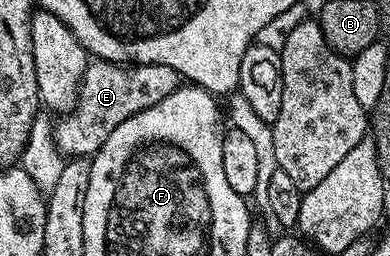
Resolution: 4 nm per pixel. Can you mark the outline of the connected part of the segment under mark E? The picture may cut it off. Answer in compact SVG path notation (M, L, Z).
M91 59L79 93L77 126L57 137L56 144L70 158L82 158L100 151L108 134L128 118L156 106L180 87L180 77L172 66L163 64L113 64L110 60Z

